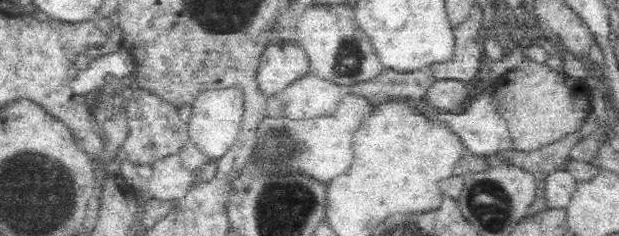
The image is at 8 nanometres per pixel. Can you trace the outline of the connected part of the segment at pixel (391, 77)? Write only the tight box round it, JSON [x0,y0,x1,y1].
[345,67,435,105]

